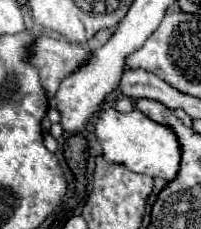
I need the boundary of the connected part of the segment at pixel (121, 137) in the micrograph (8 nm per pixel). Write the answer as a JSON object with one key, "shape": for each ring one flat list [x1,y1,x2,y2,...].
{"shape":[[106,108,98,112,94,134,98,136,100,146,104,150,104,160,112,164,122,164,132,172,152,174,164,178,166,182,174,180,174,176,178,174,178,160,180,160,178,138,174,136,174,132,170,132,170,128,152,122,138,110,122,114,114,108]]}

